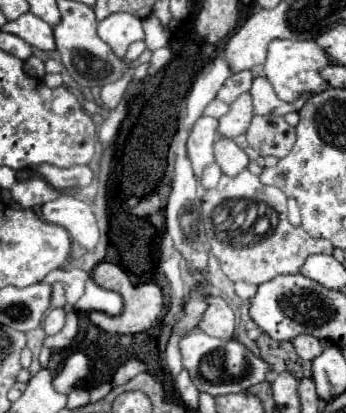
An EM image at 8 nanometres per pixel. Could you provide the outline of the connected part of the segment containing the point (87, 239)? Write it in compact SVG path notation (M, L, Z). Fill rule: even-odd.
M63 194L61 198L43 204L41 212L47 222L63 226L71 234L71 238L79 242L83 250L89 252L95 250L99 242L99 228L97 228L95 214L87 202Z

